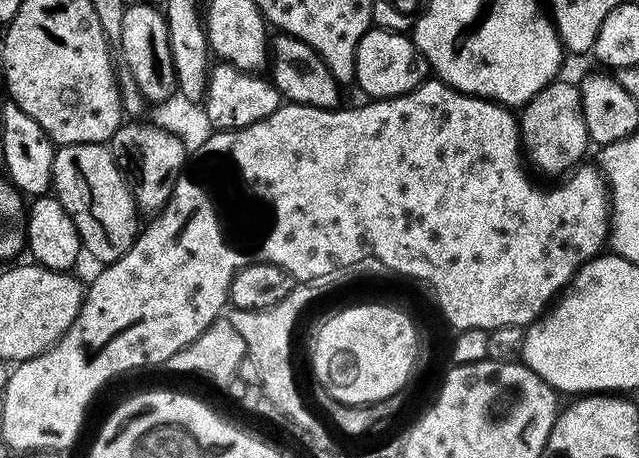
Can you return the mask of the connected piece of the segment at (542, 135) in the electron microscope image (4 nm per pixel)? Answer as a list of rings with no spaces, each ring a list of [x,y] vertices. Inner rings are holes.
[[[564,79],[552,80],[545,88],[538,90],[538,94],[534,94],[534,98],[530,98],[518,112],[521,145],[546,175],[555,178],[571,173],[587,157],[584,155],[590,149],[579,87]]]

